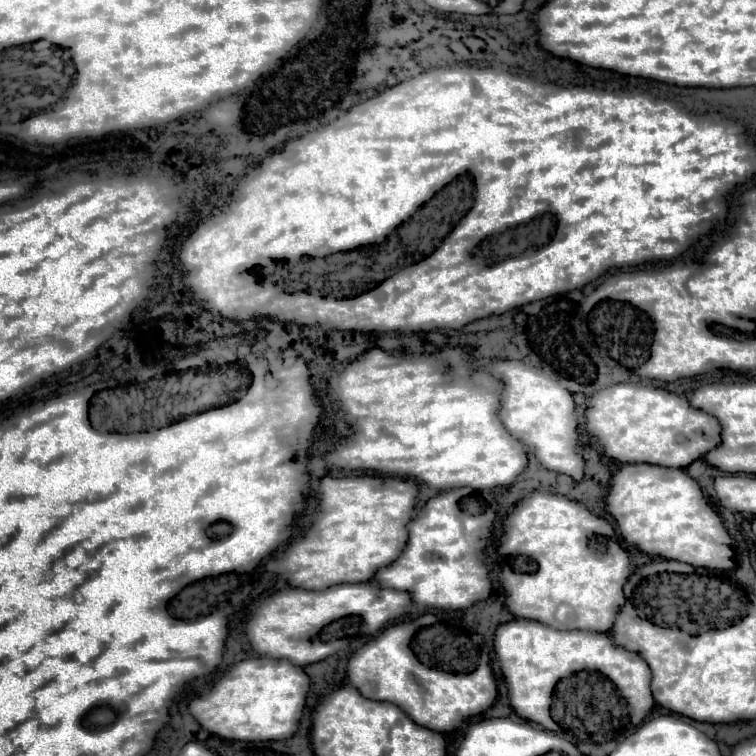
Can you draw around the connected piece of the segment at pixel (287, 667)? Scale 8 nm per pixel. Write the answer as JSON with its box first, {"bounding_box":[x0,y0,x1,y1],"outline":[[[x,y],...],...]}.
{"bounding_box":[188,657,310,741],"outline":[[[254,657],[236,663],[230,669],[230,673],[226,673],[212,685],[212,691],[194,697],[188,703],[188,711],[212,735],[224,739],[236,739],[236,741],[278,741],[278,739],[288,739],[296,733],[308,689],[310,689],[310,679],[302,667],[294,667],[284,659],[276,661],[266,657]]]}

